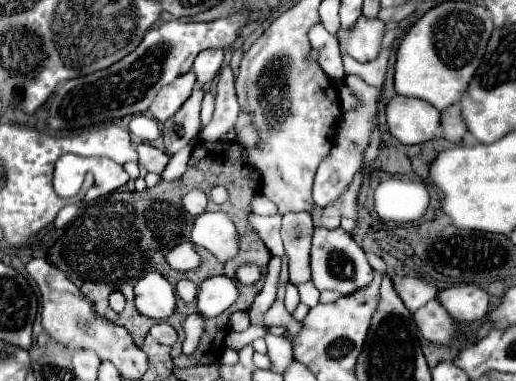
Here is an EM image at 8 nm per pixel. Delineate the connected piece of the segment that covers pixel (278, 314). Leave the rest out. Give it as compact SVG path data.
M285 281L283 285L279 285L275 303L273 303L273 305L269 307L269 311L263 315L263 325L267 325L267 327L271 327L271 325L283 325L283 327L291 331L291 334L294 336L300 332L303 323L297 321L297 319L293 319L293 317L285 311L285 305L283 305L285 287L287 287L287 281Z

